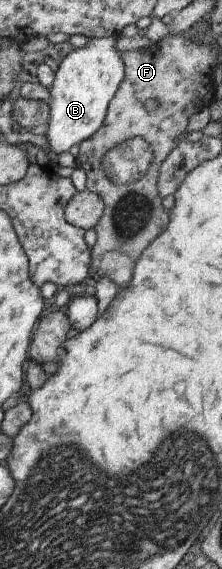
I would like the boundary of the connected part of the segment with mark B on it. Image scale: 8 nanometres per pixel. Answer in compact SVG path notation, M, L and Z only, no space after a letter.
M90 38L82 47L71 50L58 65L48 89L51 102L45 109L49 113L45 115L49 119L45 147L53 158L90 137L102 125L107 105L124 77L122 52L114 48L116 38Z

